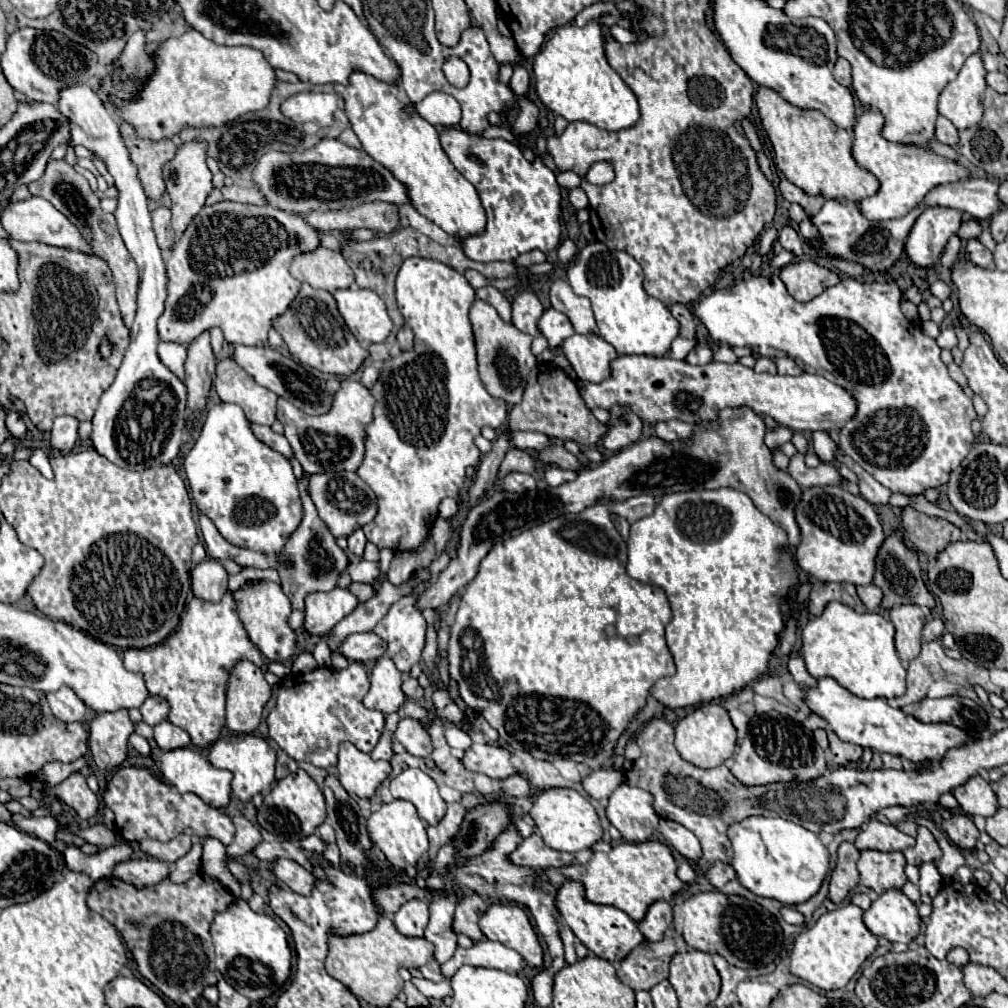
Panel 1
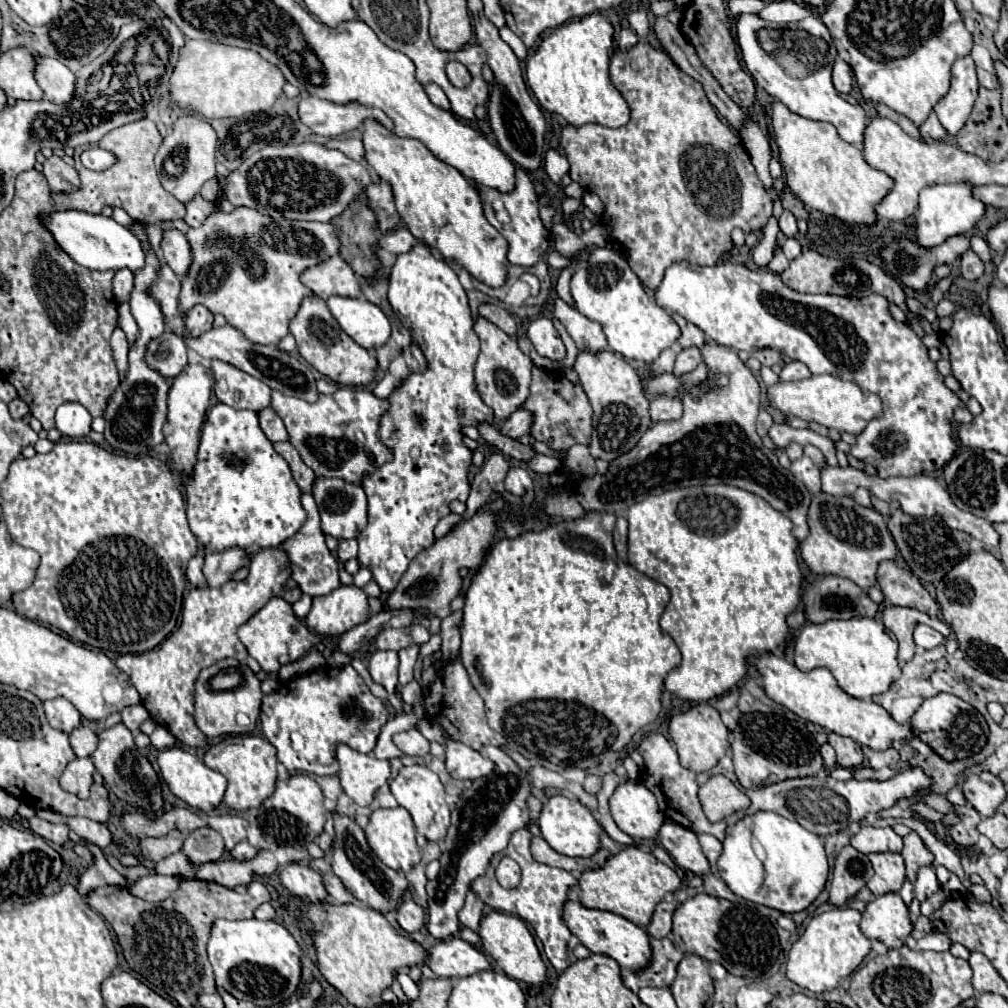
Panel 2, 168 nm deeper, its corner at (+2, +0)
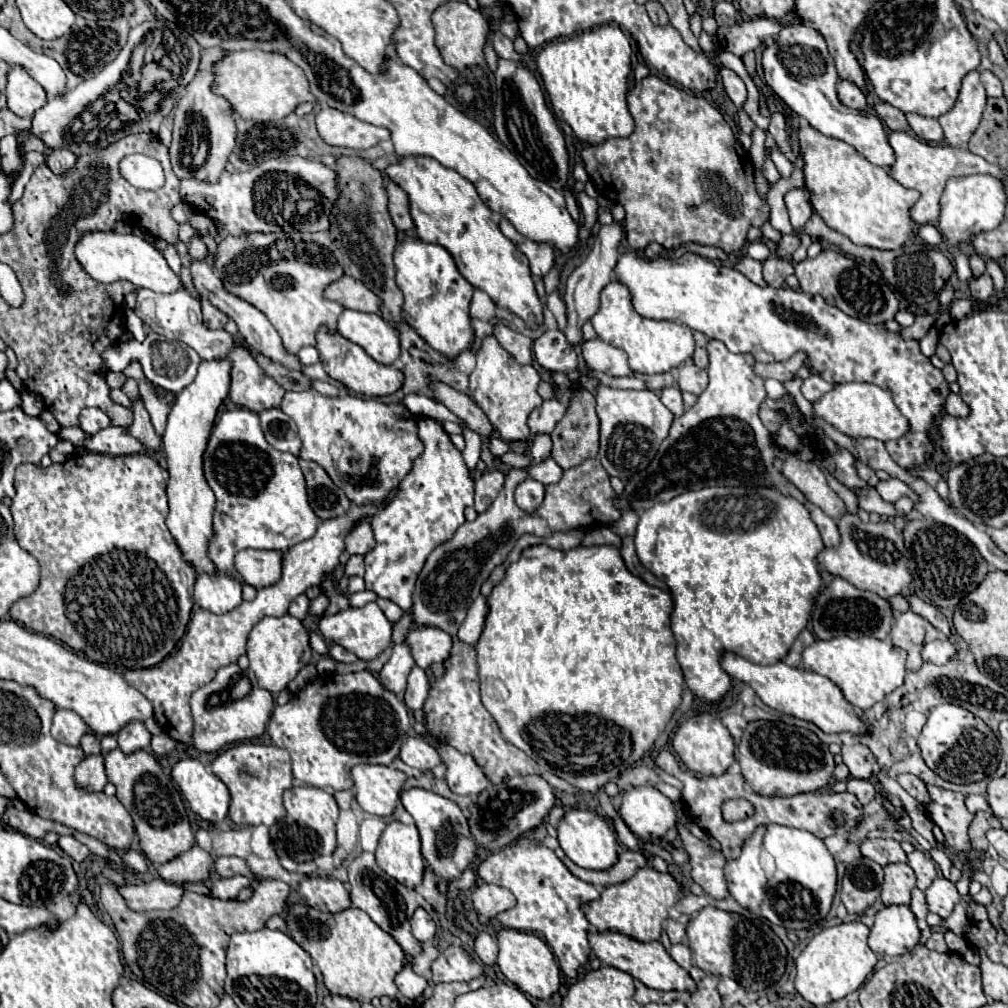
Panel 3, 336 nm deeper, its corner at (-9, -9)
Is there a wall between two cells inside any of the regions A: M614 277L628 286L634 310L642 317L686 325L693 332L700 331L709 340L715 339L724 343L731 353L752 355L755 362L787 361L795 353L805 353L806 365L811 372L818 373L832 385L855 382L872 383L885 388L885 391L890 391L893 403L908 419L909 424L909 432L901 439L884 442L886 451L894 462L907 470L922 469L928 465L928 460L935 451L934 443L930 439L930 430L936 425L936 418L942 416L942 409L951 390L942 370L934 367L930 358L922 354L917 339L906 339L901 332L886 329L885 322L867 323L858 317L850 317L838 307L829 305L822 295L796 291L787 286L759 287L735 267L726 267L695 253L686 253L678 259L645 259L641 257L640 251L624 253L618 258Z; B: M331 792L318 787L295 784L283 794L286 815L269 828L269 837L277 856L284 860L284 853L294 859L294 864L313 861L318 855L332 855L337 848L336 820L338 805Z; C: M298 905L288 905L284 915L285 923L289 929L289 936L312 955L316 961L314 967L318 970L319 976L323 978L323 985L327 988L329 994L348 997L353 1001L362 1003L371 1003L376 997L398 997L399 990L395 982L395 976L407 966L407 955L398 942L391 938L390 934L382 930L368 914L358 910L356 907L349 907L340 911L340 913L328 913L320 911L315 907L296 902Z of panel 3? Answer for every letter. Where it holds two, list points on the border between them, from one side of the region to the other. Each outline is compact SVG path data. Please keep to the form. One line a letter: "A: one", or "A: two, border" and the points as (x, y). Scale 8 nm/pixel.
A: one
B: one
C: one

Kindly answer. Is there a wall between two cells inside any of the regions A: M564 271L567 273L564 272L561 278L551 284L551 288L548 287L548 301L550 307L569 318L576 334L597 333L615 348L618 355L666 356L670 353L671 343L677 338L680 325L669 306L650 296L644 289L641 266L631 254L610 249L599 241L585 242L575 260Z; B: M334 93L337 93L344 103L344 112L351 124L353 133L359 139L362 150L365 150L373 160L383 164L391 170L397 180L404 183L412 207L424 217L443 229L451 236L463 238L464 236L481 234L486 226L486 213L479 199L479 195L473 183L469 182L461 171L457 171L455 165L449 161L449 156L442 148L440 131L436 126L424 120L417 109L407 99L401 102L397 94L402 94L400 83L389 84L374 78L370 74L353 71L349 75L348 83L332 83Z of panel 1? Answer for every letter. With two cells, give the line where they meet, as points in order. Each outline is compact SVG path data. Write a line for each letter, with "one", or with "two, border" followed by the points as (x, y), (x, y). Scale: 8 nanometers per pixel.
A: two, border (564, 275), (570, 287), (590, 302), (596, 332)
B: one

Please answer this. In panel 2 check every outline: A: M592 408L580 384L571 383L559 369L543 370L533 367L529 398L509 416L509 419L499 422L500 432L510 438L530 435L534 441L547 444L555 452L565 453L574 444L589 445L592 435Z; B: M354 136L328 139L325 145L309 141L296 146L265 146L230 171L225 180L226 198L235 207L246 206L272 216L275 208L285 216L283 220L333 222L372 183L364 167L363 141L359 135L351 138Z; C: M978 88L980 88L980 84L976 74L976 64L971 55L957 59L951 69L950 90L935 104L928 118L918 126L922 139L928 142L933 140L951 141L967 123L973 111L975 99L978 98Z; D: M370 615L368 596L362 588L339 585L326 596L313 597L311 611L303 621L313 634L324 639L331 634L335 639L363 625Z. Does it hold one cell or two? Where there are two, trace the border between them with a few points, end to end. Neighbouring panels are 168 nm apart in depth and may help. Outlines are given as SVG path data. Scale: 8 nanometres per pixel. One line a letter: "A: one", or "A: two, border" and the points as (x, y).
A: two, border (522, 407), (528, 409), (533, 415), (530, 434)
B: two, border (324, 146), (338, 149), (352, 159), (363, 163)
C: two, border (933, 110), (938, 122), (951, 138)
D: one

